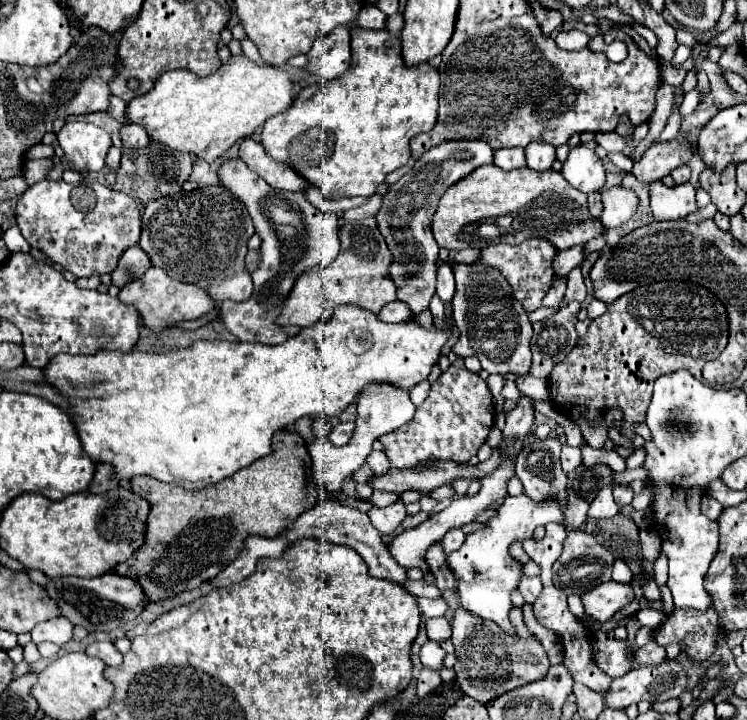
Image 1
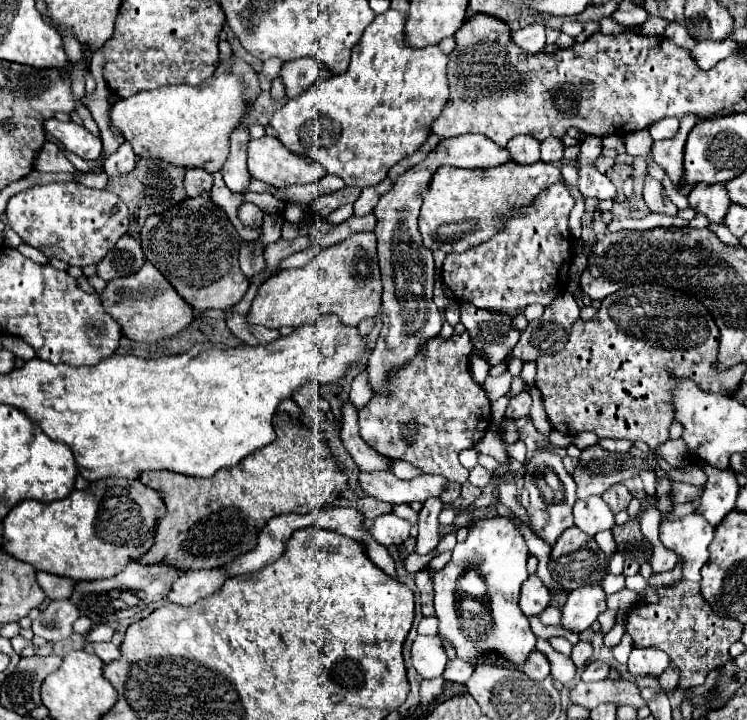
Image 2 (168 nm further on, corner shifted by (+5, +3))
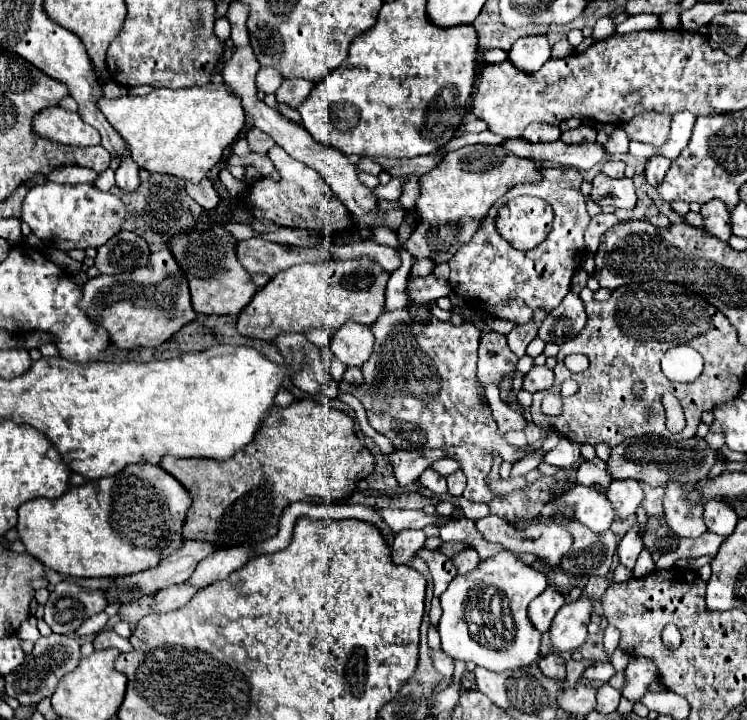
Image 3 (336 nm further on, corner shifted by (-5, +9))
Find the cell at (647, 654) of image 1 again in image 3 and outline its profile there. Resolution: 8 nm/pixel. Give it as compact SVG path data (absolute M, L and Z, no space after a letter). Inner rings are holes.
M630 657L624 675L626 675L626 685L622 687L622 697L636 703L648 691L648 685L658 677L658 669L650 659Z

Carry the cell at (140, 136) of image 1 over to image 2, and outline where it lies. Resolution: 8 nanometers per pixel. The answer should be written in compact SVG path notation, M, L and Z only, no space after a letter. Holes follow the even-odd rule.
M122 143L118 147L116 153L112 153L106 161L104 161L104 171L106 175L122 175L122 173L128 173L134 169L134 163L136 163L136 155L134 155L134 149L130 147L130 143Z

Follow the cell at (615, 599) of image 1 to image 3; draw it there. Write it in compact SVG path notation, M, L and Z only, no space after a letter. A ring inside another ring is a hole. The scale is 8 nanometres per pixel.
M582 595L574 603L566 603L552 621L550 629L552 649L558 653L580 649L588 635L586 627L590 623L590 613L592 613L592 601L588 595Z

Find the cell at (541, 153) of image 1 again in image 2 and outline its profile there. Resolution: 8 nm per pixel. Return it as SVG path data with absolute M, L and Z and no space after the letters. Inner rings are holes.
M550 137L546 141L540 143L542 147L542 161L546 163L554 163L554 161L560 161L562 159L562 149L564 149L564 143L556 137Z

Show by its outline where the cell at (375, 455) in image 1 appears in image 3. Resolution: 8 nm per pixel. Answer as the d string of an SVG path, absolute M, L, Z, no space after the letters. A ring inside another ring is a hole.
M442 459L442 461L436 461L436 463L432 463L430 465L432 469L436 469L440 475L444 475L444 477L448 477L452 471L458 471L460 467L458 467L458 463L454 461L454 459Z

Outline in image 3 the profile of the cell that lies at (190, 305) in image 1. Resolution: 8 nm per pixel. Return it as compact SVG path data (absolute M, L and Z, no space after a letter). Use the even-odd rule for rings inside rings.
M168 247L154 251L148 259L148 265L136 271L88 279L82 287L80 309L86 311L90 321L106 329L112 345L124 351L138 347L158 347L196 317L190 303L188 279L176 265L176 259Z

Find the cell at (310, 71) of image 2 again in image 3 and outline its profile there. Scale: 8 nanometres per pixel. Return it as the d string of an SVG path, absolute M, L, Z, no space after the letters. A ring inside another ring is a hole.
M286 79L276 91L276 101L296 109L312 91L312 83L306 79Z

